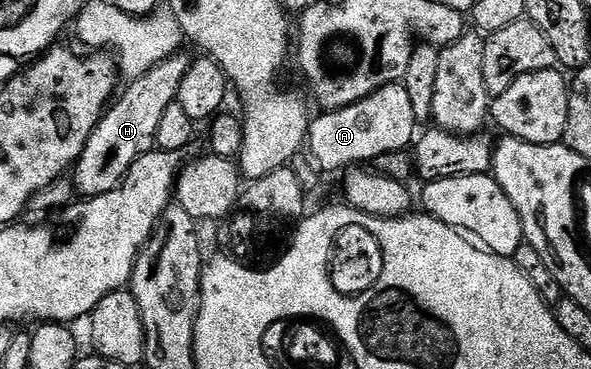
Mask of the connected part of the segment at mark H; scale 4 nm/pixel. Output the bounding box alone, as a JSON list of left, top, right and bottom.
[73,54,188,198]

